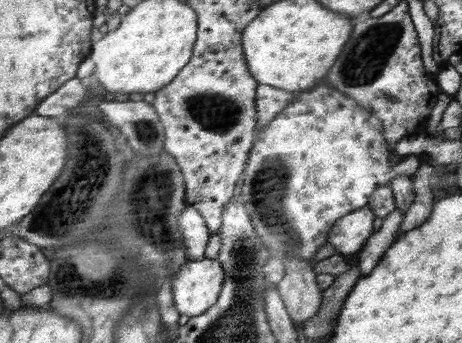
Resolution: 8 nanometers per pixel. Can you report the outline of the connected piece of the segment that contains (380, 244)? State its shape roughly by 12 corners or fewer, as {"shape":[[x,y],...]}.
{"shape":[[395,208],[358,253],[360,276],[394,244],[404,215]]}

